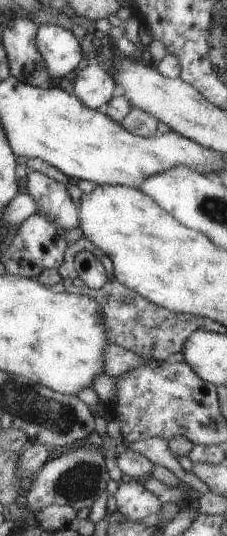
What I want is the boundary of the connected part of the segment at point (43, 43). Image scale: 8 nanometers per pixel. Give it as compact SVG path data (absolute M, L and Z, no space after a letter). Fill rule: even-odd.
M38 24L34 45L44 60L48 75L55 81L76 70L81 60L81 48L73 33L55 25Z

